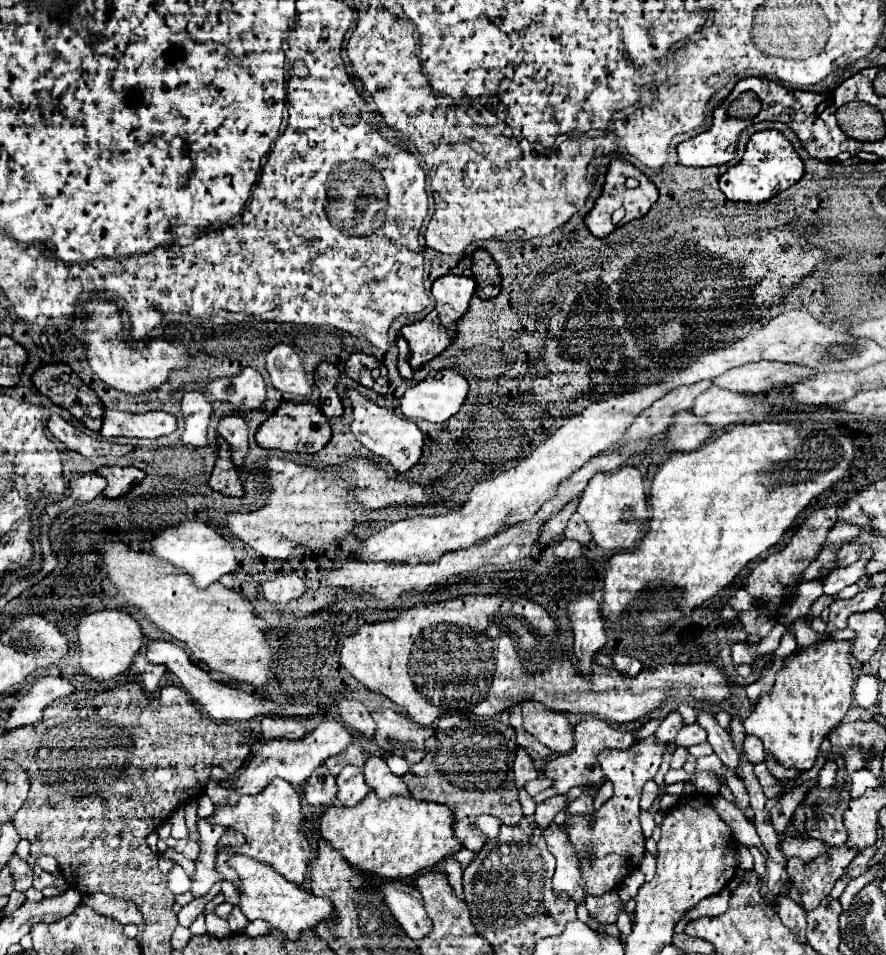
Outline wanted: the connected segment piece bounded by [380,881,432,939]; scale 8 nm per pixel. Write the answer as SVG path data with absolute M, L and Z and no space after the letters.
M390 881L382 885L380 891L386 897L388 909L392 911L392 915L402 925L408 937L422 939L430 933L432 923L426 915L424 899L414 885L408 885L404 881Z

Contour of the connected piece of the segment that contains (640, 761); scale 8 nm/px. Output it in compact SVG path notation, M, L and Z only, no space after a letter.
M652 737L644 741L636 741L628 751L606 749L600 753L598 761L604 775L614 785L614 797L606 801L598 811L590 815L570 815L566 813L564 829L568 833L570 843L574 845L574 853L580 861L580 873L584 879L586 895L604 895L608 891L618 889L628 875L632 875L642 857L644 857L644 835L640 827L640 795L646 781L654 779L662 757L666 753L666 743L658 743Z

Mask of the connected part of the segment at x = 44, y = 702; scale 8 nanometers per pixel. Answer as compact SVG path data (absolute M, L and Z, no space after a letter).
M44 677L42 681L38 681L32 687L30 693L26 693L24 697L18 699L14 709L10 711L10 717L6 721L4 731L38 723L42 719L42 711L52 701L68 697L72 691L74 691L74 687L66 679L62 679L62 677Z

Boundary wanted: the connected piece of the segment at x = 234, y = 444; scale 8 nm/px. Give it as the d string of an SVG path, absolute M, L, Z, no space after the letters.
M236 415L224 417L224 419L220 419L218 431L228 441L230 449L232 449L232 461L234 461L234 465L238 469L242 469L244 459L248 455L248 427L246 427L244 419L236 417Z

